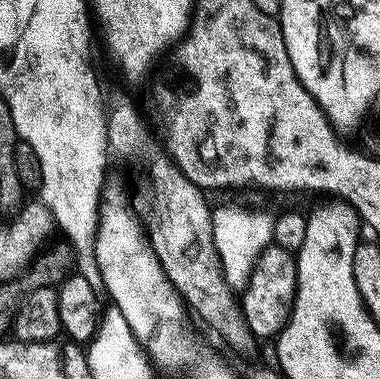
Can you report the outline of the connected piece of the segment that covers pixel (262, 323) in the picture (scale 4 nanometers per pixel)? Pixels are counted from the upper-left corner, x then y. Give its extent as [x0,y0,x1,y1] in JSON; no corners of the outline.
[241,242,299,341]

